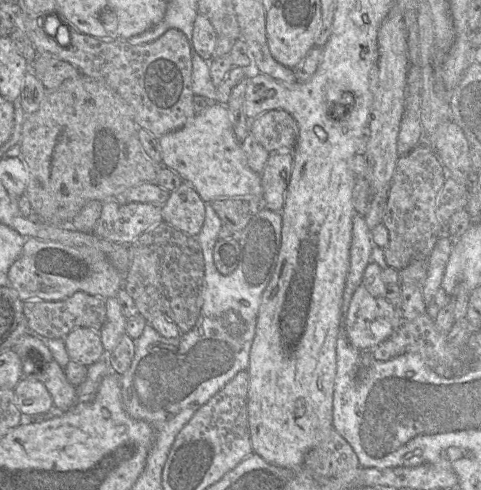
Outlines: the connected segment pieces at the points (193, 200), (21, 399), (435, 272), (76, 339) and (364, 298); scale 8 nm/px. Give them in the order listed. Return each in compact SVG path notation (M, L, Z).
M183 181L161 206L163 221L186 234L197 236L205 221L205 204L196 189Z
M23 378L15 389L16 405L25 418L41 418L53 413L53 400L45 385L32 378Z
M449 235L441 236L427 260L427 277L421 289L427 306L427 312L432 319L436 318L440 310L435 303L435 295L439 288L441 288L453 246L453 239Z
M75 328L64 338L70 360L90 366L106 357L100 331L91 328Z
M361 284L352 296L345 328L353 347L372 352L397 328L396 308L384 297L373 297Z

